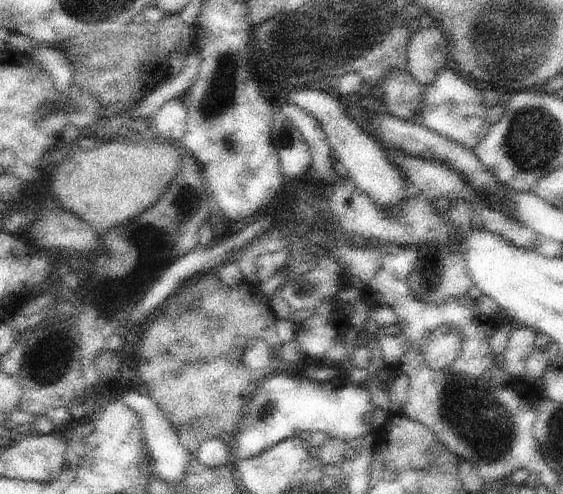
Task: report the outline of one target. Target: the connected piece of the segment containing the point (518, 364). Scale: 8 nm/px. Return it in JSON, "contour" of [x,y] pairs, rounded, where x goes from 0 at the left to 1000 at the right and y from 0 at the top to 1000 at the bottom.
{"contour":[[[922,658],[908,672],[897,711],[886,727],[911,763],[925,765],[934,757],[934,731],[948,709],[956,678],[947,664]]]}

